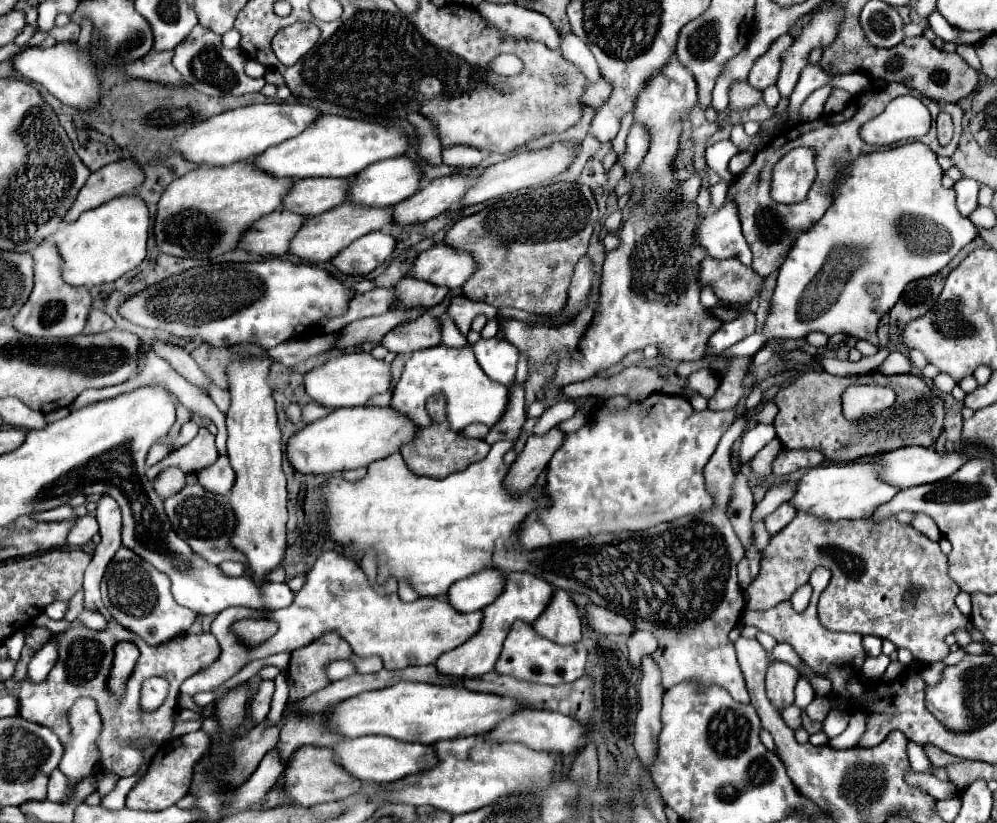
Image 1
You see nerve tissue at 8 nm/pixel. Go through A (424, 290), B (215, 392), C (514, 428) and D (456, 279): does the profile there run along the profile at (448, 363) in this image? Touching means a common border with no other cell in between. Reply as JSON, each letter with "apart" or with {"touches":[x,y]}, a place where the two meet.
{"A":"apart","B":"apart","C":{"touches":[505,408]},"D":"apart"}

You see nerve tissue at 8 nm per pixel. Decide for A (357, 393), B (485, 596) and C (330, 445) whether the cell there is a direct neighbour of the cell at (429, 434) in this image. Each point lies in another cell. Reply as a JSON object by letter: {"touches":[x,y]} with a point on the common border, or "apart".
{"A":"apart","B":"apart","C":{"touches":[410,440]}}

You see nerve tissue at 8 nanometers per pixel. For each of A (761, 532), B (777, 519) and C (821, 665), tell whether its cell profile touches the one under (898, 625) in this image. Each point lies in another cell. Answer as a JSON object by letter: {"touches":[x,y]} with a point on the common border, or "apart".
{"A":{"touches":[767,544]},"B":{"touches":[786,524]},"C":{"touches":[765,609]}}

